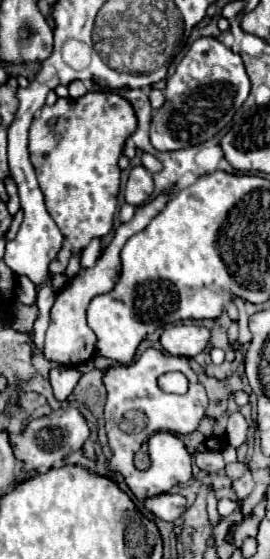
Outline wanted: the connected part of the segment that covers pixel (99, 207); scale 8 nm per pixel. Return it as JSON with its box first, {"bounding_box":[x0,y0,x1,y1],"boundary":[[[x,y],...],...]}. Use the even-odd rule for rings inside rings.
{"bounding_box":[29,91,137,275],"boundary":[[[91,91],[79,99],[67,97],[59,99],[53,107],[45,105],[39,117],[33,119],[29,127],[29,153],[31,163],[35,167],[39,187],[45,195],[45,205],[53,221],[57,223],[59,231],[63,233],[63,247],[61,253],[49,265],[53,275],[63,275],[65,267],[73,253],[83,251],[91,239],[101,239],[113,229],[113,217],[117,209],[117,195],[119,195],[119,155],[123,153],[123,145],[129,135],[137,129],[137,117],[133,105],[113,91]]]}

